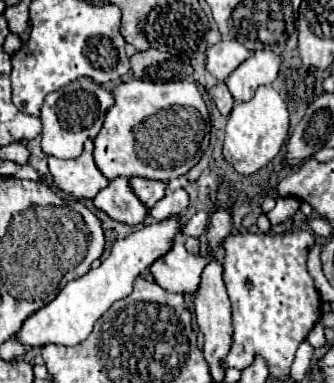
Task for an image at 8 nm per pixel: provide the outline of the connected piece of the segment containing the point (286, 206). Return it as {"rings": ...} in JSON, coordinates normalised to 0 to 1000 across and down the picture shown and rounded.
{"rings":[[[832,514],[826,520],[826,540],[814,551],[802,551],[796,567],[802,567],[802,577],[814,587],[832,587],[832,582],[862,577],[892,551],[892,540],[898,540],[892,520],[880,520],[880,514],[856,514],[856,520],[850,514]]]}

